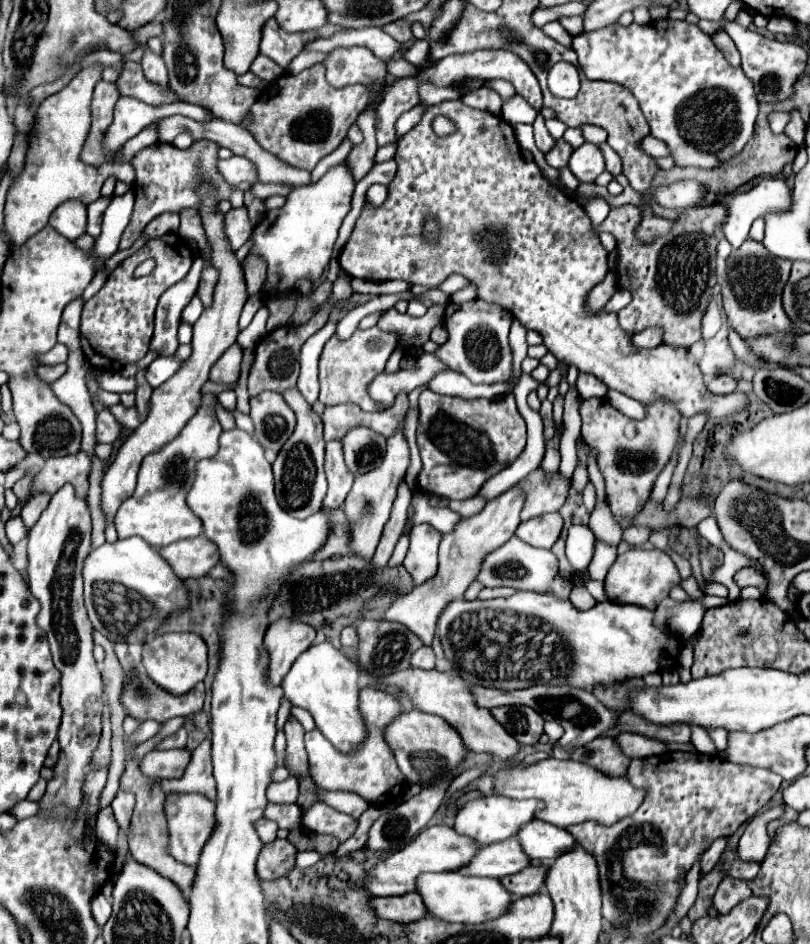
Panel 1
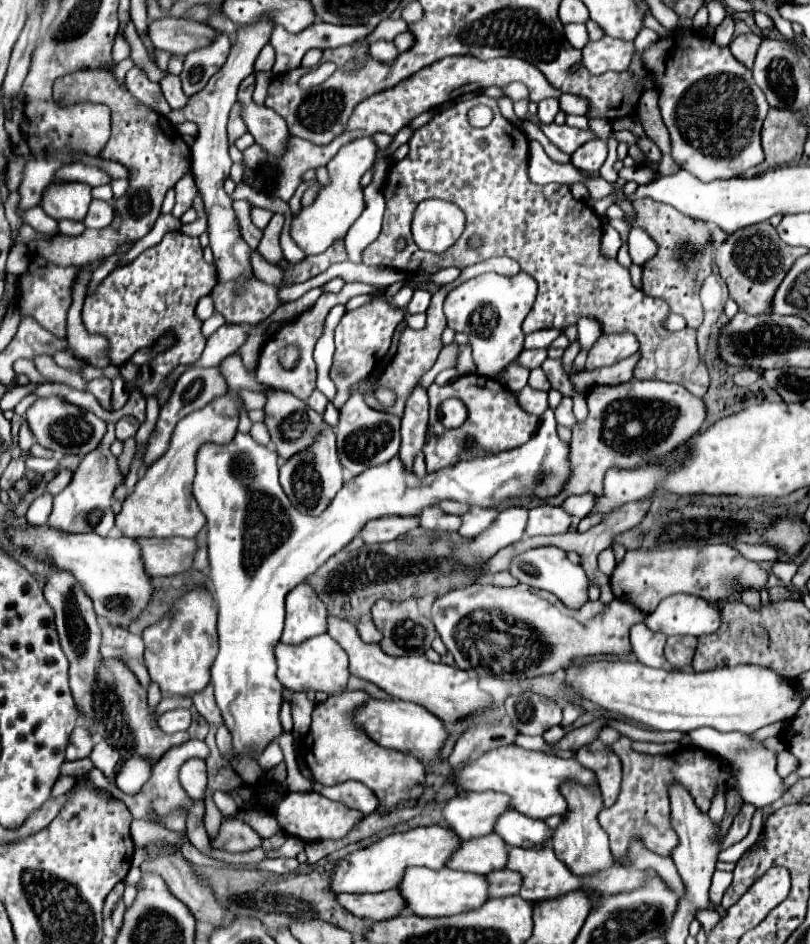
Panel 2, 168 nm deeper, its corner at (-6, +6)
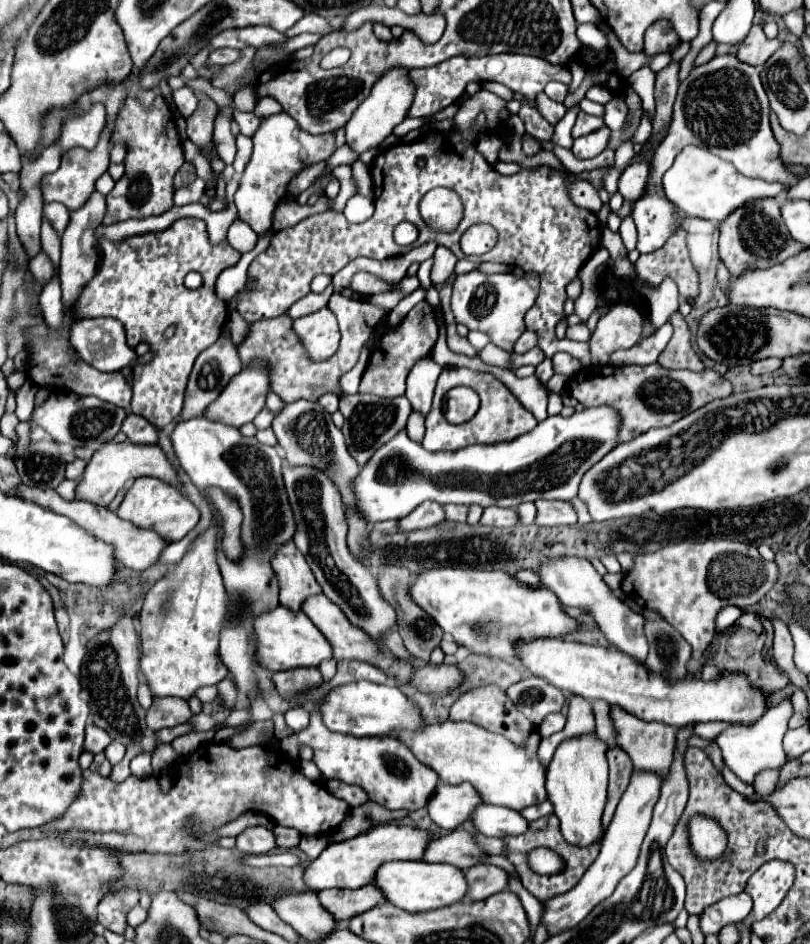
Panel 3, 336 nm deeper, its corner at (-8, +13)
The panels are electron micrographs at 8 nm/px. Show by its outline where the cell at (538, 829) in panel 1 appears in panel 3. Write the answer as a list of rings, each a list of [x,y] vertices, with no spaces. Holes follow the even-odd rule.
[[[480,805],[472,815],[474,827],[488,837],[510,837],[528,831],[528,821],[508,807],[500,805]]]

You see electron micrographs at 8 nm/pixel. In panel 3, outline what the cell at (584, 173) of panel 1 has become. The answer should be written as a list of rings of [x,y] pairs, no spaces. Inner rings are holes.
[[[608,127],[598,129],[598,131],[590,133],[590,135],[584,135],[584,137],[580,137],[580,139],[574,139],[572,153],[574,153],[578,159],[592,159],[592,157],[600,155],[600,153],[606,149],[608,139],[610,139]]]

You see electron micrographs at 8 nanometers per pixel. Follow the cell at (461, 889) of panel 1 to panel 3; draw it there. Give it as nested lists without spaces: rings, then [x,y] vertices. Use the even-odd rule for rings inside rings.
[[[388,861],[384,863],[384,867],[378,869],[374,885],[378,885],[384,891],[388,903],[410,913],[440,909],[458,903],[468,893],[468,883],[464,879],[462,869],[452,865],[424,863],[424,861]]]

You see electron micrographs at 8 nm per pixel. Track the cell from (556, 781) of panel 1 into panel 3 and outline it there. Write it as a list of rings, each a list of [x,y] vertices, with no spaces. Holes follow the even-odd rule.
[[[446,721],[440,725],[426,725],[424,729],[410,733],[400,731],[396,735],[406,747],[428,767],[432,767],[444,783],[456,785],[470,781],[478,793],[482,795],[484,803],[512,807],[522,811],[530,805],[544,803],[548,799],[544,777],[546,769],[542,767],[538,755],[526,755],[524,745],[514,745],[504,735],[490,733],[472,723],[454,723]]]

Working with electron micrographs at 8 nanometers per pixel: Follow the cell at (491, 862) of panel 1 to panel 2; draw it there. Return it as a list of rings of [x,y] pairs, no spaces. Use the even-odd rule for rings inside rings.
[[[488,834],[482,838],[462,840],[446,862],[450,870],[464,870],[474,874],[488,874],[492,870],[502,870],[506,866],[506,842],[498,834]]]

